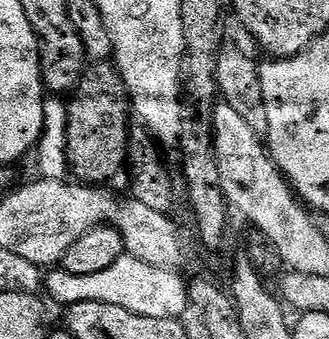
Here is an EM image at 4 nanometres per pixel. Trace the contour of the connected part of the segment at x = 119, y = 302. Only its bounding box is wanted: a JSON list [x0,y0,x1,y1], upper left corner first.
[46,254,192,319]

